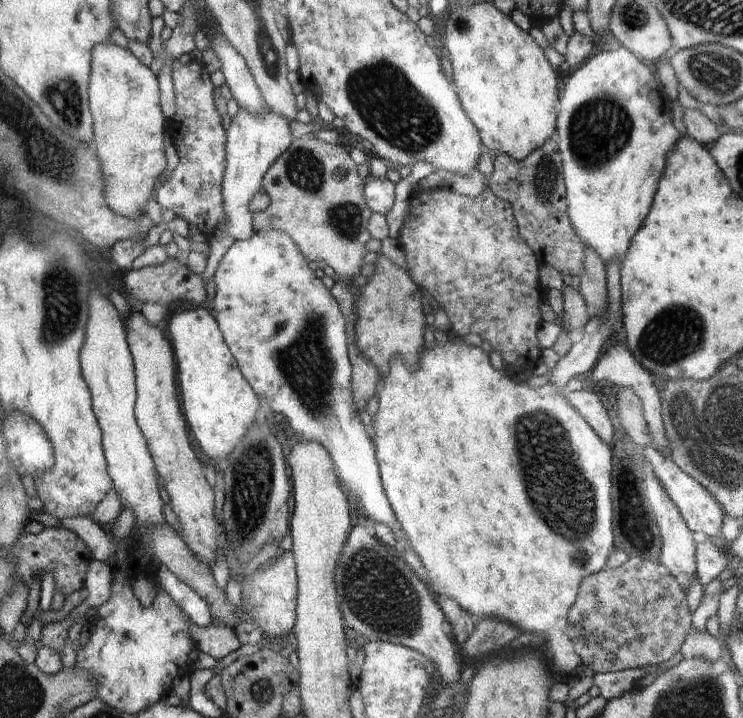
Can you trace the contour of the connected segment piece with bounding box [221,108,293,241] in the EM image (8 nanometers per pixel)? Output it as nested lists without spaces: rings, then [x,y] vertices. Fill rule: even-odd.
[[[239,108],[238,115],[232,118],[232,122],[230,122],[230,126],[228,126],[228,130],[226,131],[225,172],[221,193],[222,200],[224,200],[224,216],[228,218],[224,222],[224,232],[230,234],[236,241],[249,238],[255,233],[252,220],[253,211],[249,208],[250,201],[263,187],[264,173],[290,148],[292,141],[293,137],[290,131],[289,121],[275,112],[264,110],[264,112],[258,112],[258,114],[250,114],[248,110]]]

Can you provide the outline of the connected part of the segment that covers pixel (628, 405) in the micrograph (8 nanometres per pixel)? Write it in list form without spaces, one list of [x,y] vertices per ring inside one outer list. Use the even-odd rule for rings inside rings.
[[[612,386],[612,394],[616,397],[617,418],[625,433],[640,448],[652,446],[652,436],[648,432],[648,424],[644,418],[644,407],[640,397],[632,390],[622,386]]]

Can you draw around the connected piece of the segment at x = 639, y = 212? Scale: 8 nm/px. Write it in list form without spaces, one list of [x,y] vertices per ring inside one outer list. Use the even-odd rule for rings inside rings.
[[[615,45],[611,50],[600,52],[591,57],[578,68],[569,78],[564,86],[564,94],[559,99],[557,104],[557,127],[555,132],[555,139],[558,143],[558,150],[561,154],[563,177],[565,180],[566,206],[568,211],[568,220],[576,232],[576,236],[580,238],[583,247],[592,248],[592,252],[596,252],[596,256],[600,256],[600,260],[604,262],[604,266],[610,260],[624,260],[624,254],[628,252],[628,246],[632,242],[632,238],[636,236],[636,232],[640,230],[644,219],[648,216],[656,188],[660,176],[663,174],[664,166],[666,164],[666,156],[676,140],[680,140],[681,133],[674,126],[672,121],[671,102],[668,100],[662,88],[662,84],[656,77],[654,72],[649,69],[644,62],[632,52],[628,51],[622,45]]]

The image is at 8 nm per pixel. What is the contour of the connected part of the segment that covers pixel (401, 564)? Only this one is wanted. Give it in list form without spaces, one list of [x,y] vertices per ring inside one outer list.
[[[365,520],[350,529],[336,562],[334,584],[341,616],[352,630],[372,642],[394,643],[424,655],[438,666],[440,682],[446,683],[446,688],[460,681],[463,668],[456,660],[447,616],[436,597],[424,577],[416,575],[401,555],[382,543]]]

